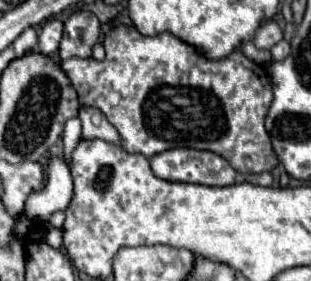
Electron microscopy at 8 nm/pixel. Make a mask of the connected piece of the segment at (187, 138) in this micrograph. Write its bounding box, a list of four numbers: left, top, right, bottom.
[61,26,279,174]

